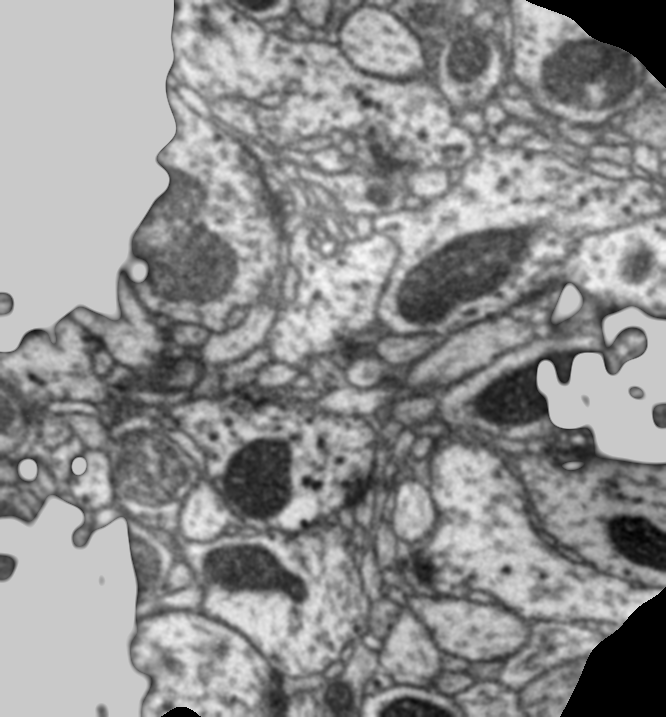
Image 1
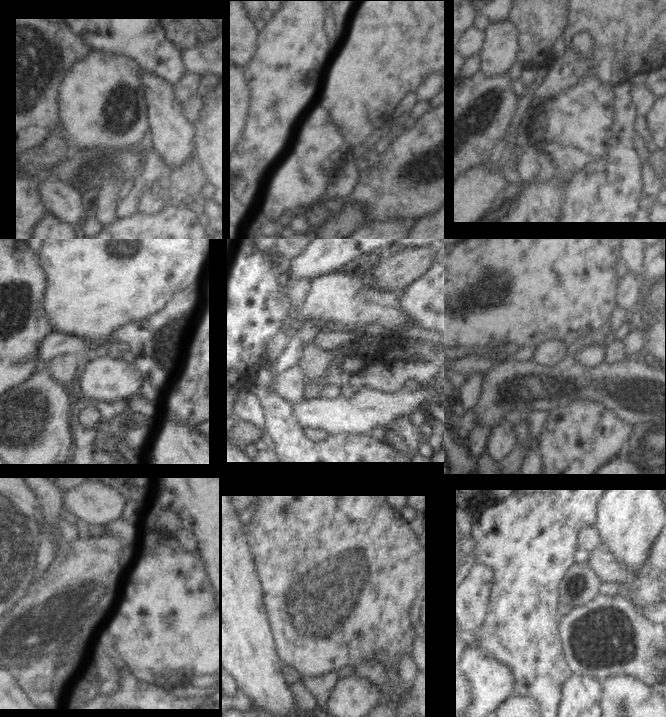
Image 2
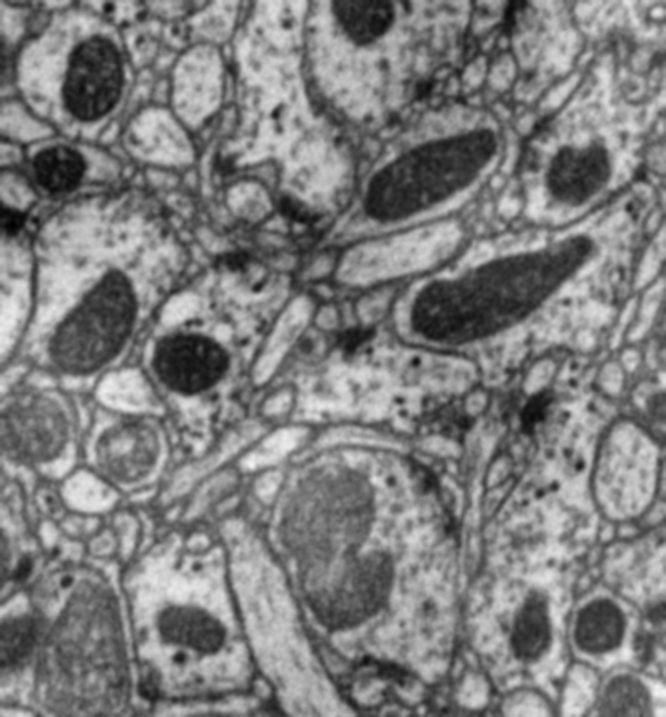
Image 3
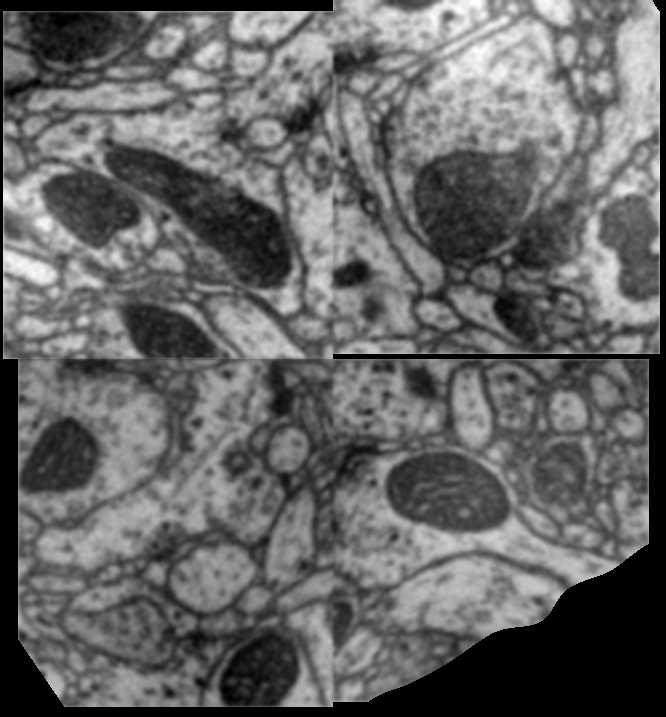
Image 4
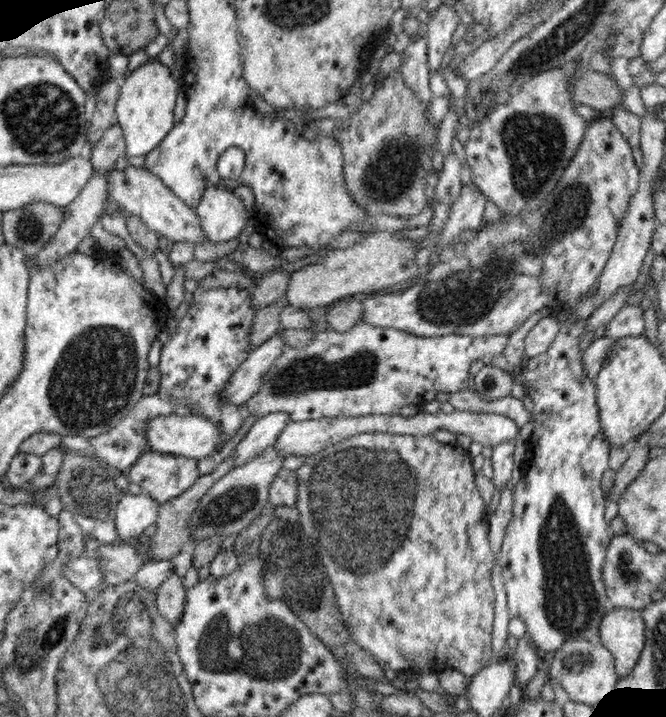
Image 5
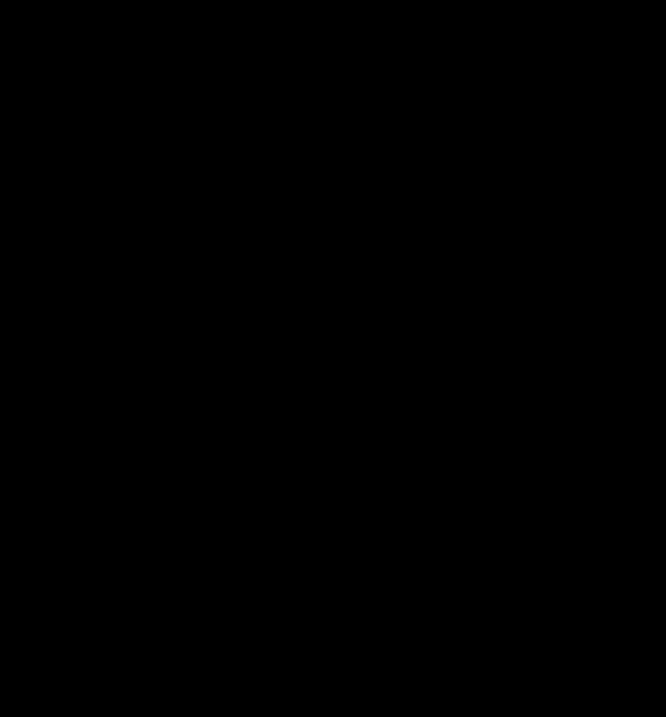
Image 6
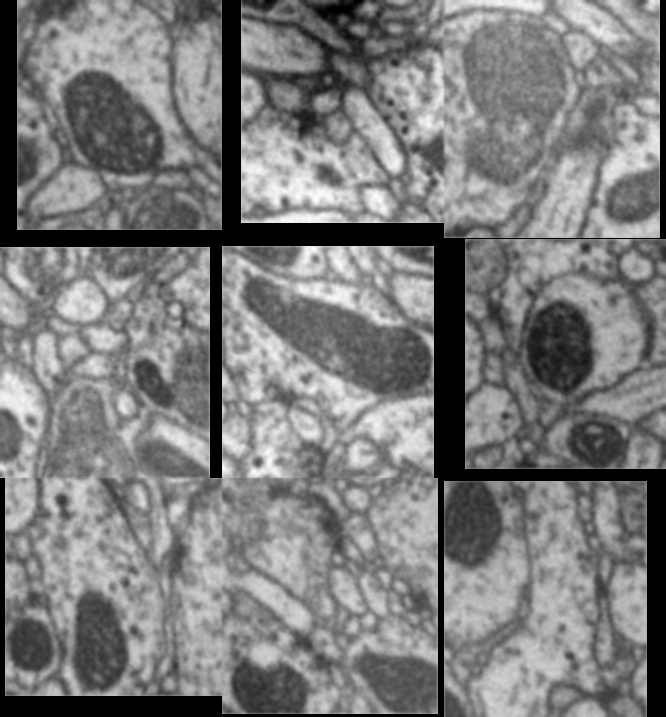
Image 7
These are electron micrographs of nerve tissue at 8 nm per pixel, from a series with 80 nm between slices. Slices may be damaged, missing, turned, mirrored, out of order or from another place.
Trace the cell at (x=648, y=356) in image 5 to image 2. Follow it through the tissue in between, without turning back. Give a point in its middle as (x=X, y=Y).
(x=630, y=515)

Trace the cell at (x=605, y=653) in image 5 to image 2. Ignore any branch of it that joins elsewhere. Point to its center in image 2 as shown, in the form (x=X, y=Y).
(x=519, y=716)

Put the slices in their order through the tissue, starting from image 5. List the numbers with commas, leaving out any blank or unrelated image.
5, 4, 7, 3, 1, 2

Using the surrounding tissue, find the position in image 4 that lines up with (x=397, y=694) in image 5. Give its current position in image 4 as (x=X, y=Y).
(x=604, y=101)

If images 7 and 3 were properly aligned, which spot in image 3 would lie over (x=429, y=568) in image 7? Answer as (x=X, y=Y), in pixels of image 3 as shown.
(x=418, y=52)

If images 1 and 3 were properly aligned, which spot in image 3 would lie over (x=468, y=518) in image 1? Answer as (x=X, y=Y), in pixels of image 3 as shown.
(x=279, y=152)

